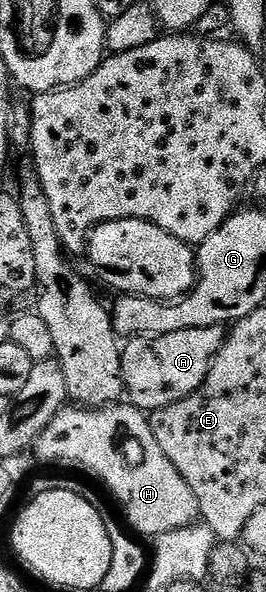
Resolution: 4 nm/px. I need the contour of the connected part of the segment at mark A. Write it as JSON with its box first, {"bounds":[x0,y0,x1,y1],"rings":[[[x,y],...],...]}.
{"bounds":[121,327,226,413],"rings":[[[196,327],[195,329],[179,329],[179,333],[130,338],[124,344],[121,353],[121,368],[128,402],[141,411],[152,413],[175,405],[175,401],[183,401],[183,397],[191,397],[191,393],[195,393],[199,385],[203,385],[211,369],[211,361],[215,353],[219,353],[221,342],[225,340],[225,337],[226,332],[220,327]]]}

